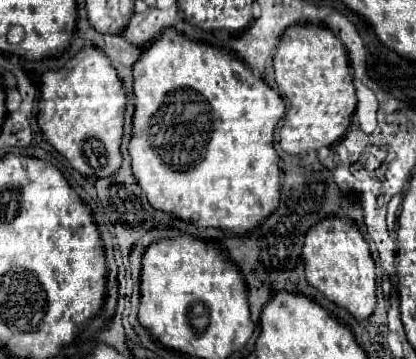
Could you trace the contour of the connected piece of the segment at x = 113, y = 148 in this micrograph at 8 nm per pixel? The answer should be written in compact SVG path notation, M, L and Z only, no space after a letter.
M91 46L71 58L61 70L45 72L41 80L37 122L45 140L83 176L105 178L117 172L123 162L121 140L127 98L109 58Z

